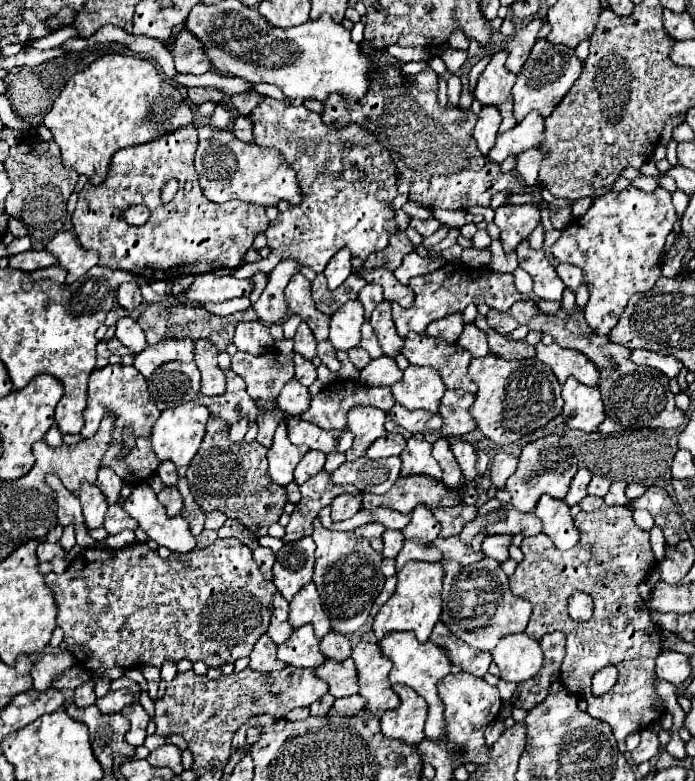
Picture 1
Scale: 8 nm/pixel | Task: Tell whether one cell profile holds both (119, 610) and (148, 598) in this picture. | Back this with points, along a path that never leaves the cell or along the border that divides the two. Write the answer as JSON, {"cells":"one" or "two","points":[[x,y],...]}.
{"cells":"one","points":[[131,600]]}

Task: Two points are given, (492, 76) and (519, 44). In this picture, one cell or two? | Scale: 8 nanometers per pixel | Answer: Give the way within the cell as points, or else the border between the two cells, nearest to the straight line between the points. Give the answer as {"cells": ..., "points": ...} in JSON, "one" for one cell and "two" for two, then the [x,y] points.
{"cells":"two","points":[[498,48],[505,49],[509,53],[509,57],[506,59],[506,67],[508,67],[508,69],[511,72],[513,72],[513,74],[517,75]]}

